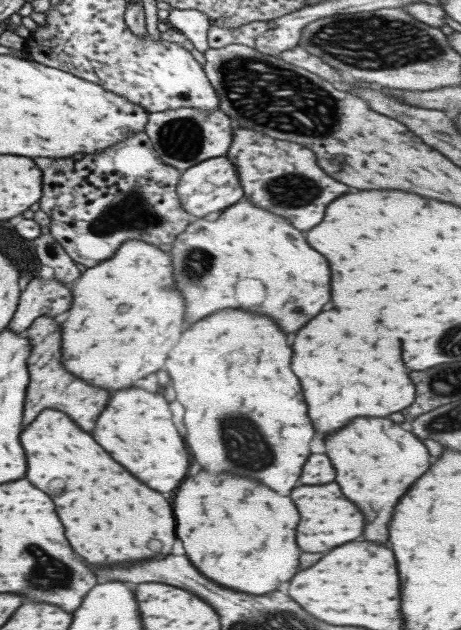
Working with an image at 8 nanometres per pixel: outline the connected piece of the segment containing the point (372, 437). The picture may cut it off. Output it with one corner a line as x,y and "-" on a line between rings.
356,418
342,430
330,434
330,438
324,438
324,446
326,456
336,470
336,484
340,486
340,492
354,502
354,506
358,506
366,518
366,540
386,544
386,522
390,520
392,506
430,466
426,448
410,432
386,418

